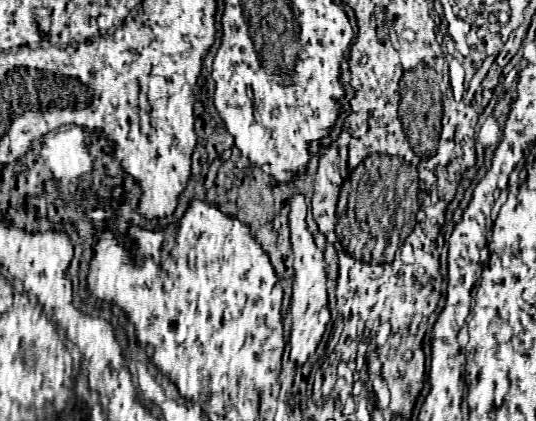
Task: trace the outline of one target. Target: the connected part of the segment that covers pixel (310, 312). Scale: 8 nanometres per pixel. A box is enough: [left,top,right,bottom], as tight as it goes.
[289,194,329,364]

